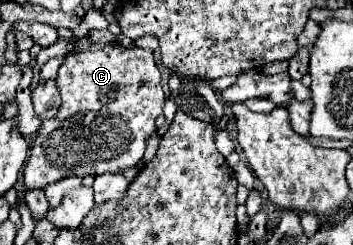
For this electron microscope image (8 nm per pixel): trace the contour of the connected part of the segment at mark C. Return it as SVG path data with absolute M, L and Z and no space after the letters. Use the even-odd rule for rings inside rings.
M91 44L89 50L83 52L69 52L59 66L57 76L57 90L63 94L63 102L57 114L51 120L43 120L35 146L29 152L29 160L23 172L23 186L45 188L51 182L57 182L65 176L97 176L99 174L119 174L125 168L133 168L141 162L145 154L147 140L157 130L155 118L163 112L161 106L165 102L165 94L161 88L161 72L155 64L153 50L133 48L127 50L121 44Z

